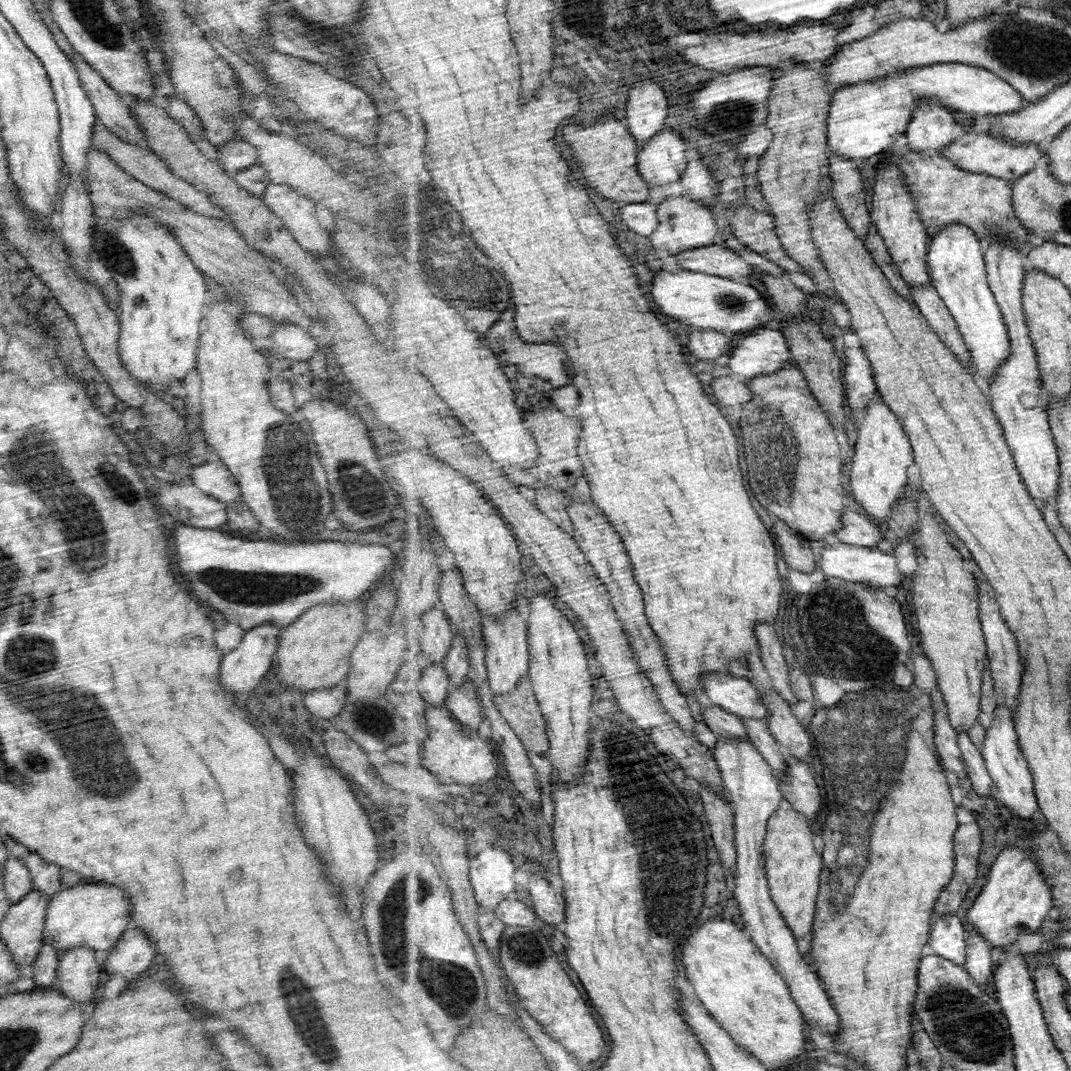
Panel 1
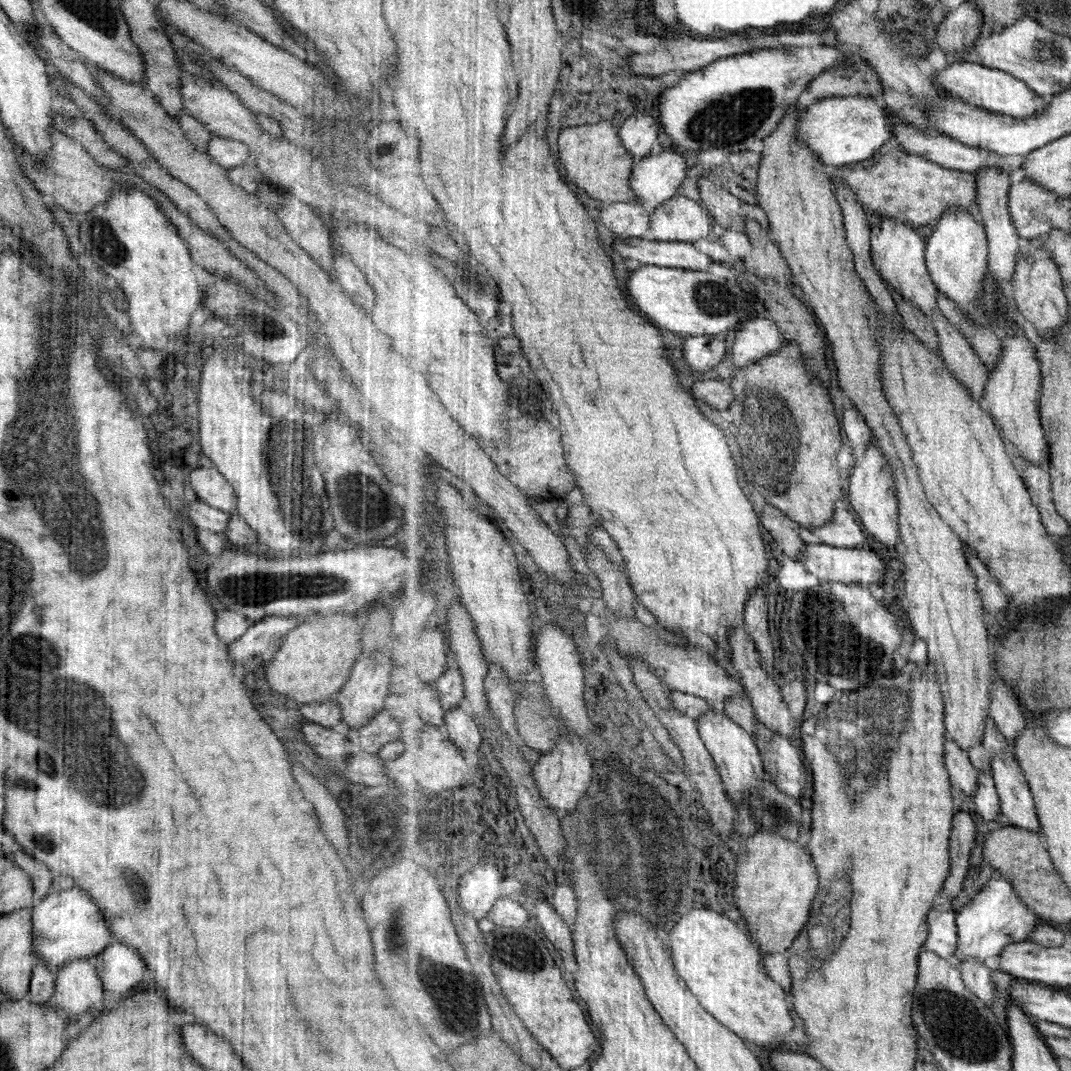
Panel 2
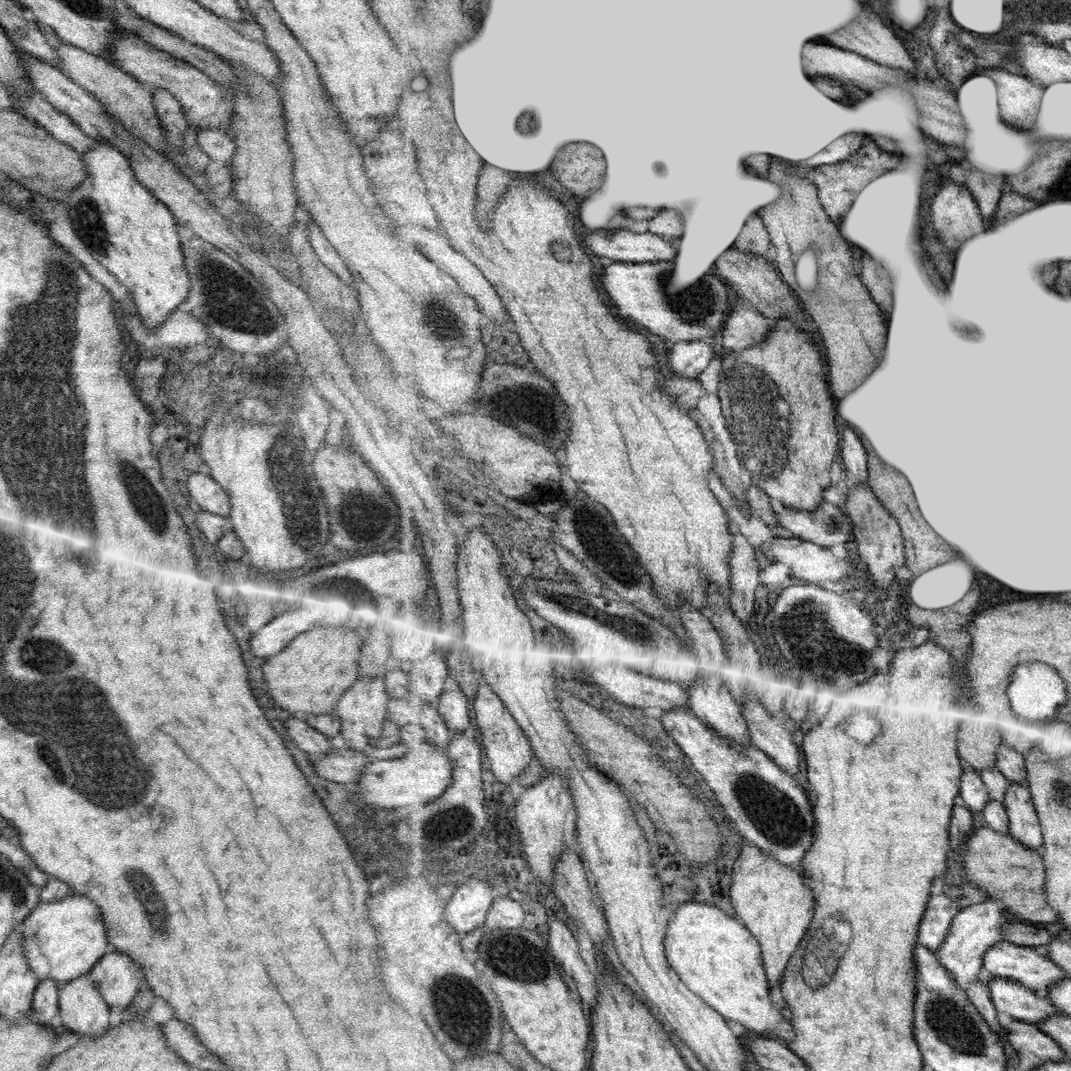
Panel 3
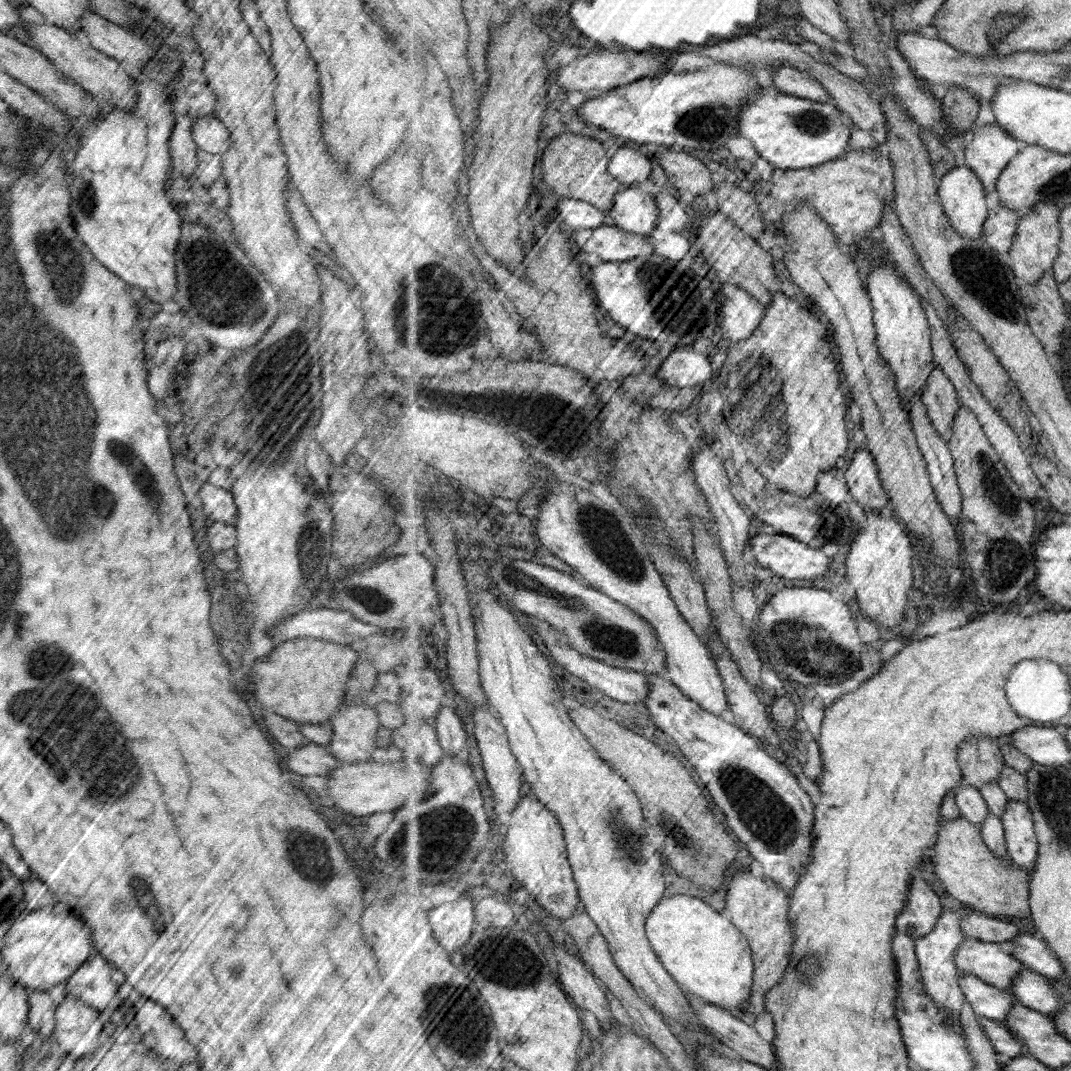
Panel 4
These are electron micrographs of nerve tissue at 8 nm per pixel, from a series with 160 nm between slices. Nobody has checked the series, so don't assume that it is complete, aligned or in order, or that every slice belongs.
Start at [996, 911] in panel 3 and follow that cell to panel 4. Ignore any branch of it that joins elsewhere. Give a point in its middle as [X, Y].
[942, 978]

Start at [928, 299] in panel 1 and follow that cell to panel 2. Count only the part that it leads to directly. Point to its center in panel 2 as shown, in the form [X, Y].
[963, 361]

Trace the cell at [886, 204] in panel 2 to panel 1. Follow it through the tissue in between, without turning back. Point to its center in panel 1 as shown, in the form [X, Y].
[946, 195]

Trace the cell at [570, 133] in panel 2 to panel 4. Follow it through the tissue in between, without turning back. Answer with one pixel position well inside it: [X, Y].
[574, 166]

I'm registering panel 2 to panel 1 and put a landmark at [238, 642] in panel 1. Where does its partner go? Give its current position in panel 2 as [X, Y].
[238, 642]

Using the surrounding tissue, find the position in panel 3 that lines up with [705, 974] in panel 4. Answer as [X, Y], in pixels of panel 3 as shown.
[710, 975]

